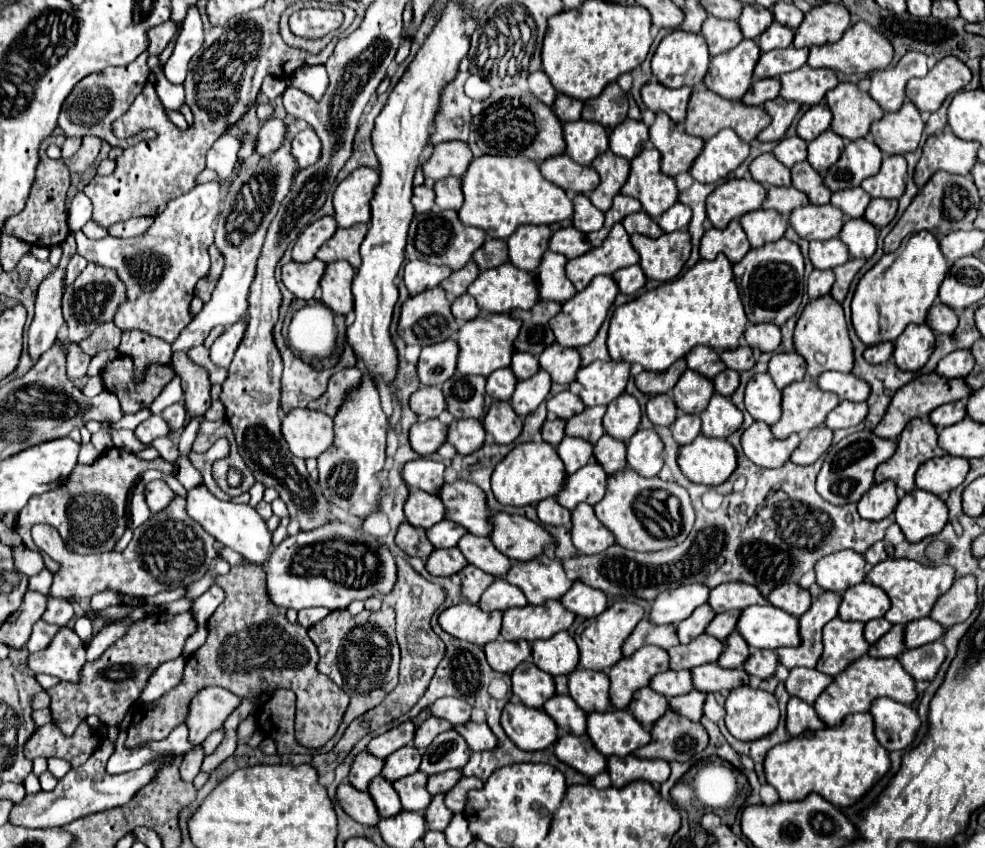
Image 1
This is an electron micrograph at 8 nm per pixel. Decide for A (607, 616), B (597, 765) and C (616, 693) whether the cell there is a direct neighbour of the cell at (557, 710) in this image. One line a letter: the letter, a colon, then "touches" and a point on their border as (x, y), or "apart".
A: apart
B: touches (572, 733)
C: apart

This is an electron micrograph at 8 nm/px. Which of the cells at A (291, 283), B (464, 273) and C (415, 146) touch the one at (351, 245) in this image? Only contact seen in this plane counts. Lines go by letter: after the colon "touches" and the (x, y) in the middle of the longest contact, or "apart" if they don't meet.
A: touches (321, 259)
B: apart
C: touches (361, 244)

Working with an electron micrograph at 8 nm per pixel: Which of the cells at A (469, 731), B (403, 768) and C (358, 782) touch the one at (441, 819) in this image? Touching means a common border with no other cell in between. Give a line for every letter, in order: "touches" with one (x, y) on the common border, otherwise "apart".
A: apart
B: apart
C: apart

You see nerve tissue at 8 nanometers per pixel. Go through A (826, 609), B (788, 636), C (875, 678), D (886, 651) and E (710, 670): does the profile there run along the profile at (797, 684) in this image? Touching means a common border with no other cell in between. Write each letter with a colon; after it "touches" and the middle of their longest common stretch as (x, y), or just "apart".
A: touches (802, 666)
B: apart
C: touches (822, 691)
D: apart
E: apart

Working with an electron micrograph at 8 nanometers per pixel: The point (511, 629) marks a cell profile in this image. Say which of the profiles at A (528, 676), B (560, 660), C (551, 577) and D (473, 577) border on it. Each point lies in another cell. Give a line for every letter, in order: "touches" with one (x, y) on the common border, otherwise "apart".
A: apart
B: touches (548, 638)
C: touches (543, 602)
D: apart

